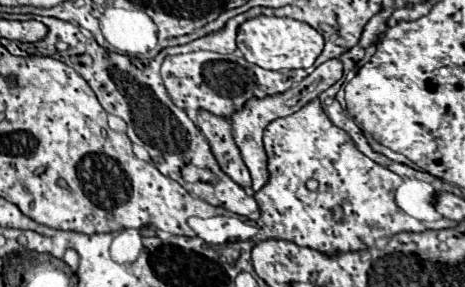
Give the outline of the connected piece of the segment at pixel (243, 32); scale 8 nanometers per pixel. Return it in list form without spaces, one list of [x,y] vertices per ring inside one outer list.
[[[258,16],[252,20],[246,20],[238,28],[238,50],[244,54],[244,58],[264,70],[298,70],[298,68],[310,68],[314,60],[324,50],[324,38],[320,32],[316,32],[312,26],[292,20],[292,18],[266,18]]]

